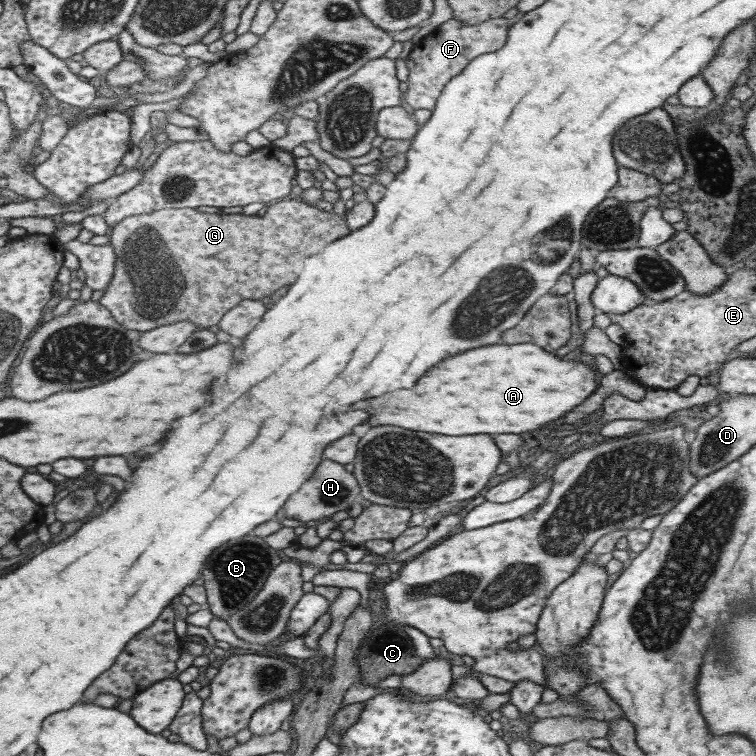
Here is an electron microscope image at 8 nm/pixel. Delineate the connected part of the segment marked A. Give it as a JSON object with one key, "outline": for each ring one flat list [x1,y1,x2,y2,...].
{"outline":[[494,344,454,354,454,358,444,358,438,362,438,366,426,370,418,384,414,384,414,390,396,390,394,394,386,394,386,398,374,398,374,402,370,402,370,410,366,410,370,414,368,424,404,426,408,430,430,432,430,435,520,435,538,430,542,424,548,424,570,412,596,390,599,379,598,371,594,372,586,363,556,358,534,344]]}

